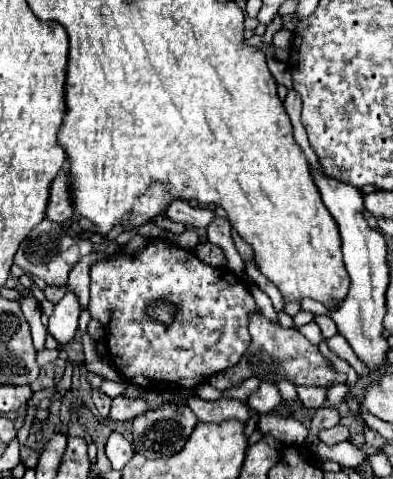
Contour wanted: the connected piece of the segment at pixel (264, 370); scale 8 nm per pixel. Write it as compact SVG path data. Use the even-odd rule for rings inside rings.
M252 314L250 316L250 336L252 344L248 352L242 356L240 364L236 364L230 370L224 370L222 374L214 374L208 384L218 388L218 390L230 390L244 382L246 378L260 378L262 382L280 382L288 380L296 386L322 386L328 388L330 384L344 384L346 374L336 372L328 360L318 352L318 346L312 346L298 330L294 328L282 328L280 324L268 322L262 314Z

